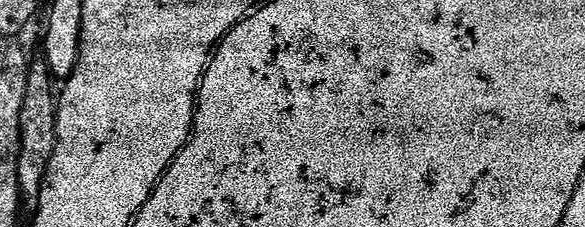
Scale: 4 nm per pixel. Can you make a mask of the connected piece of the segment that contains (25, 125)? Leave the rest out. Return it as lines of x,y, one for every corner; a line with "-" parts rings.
33,60
28,68
26,97
23,98
22,114
19,118
20,145
18,157
18,181
25,208
34,211
39,206
41,186
46,169
57,148
57,102
53,78
46,62

